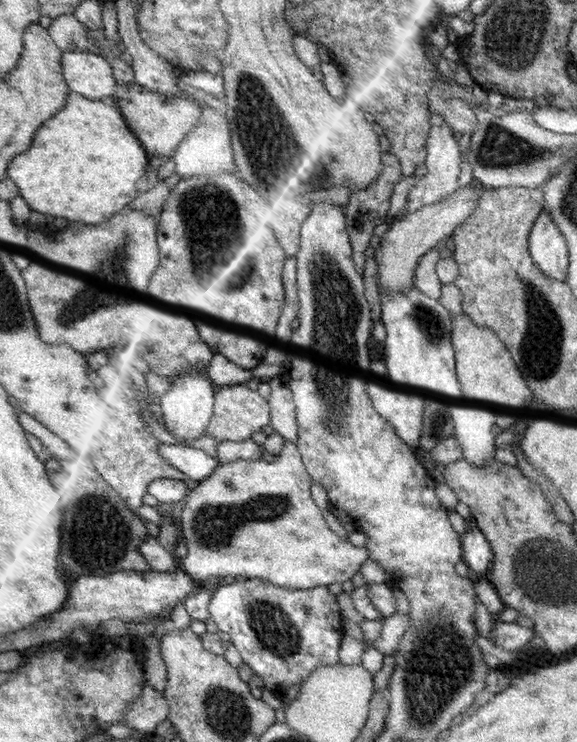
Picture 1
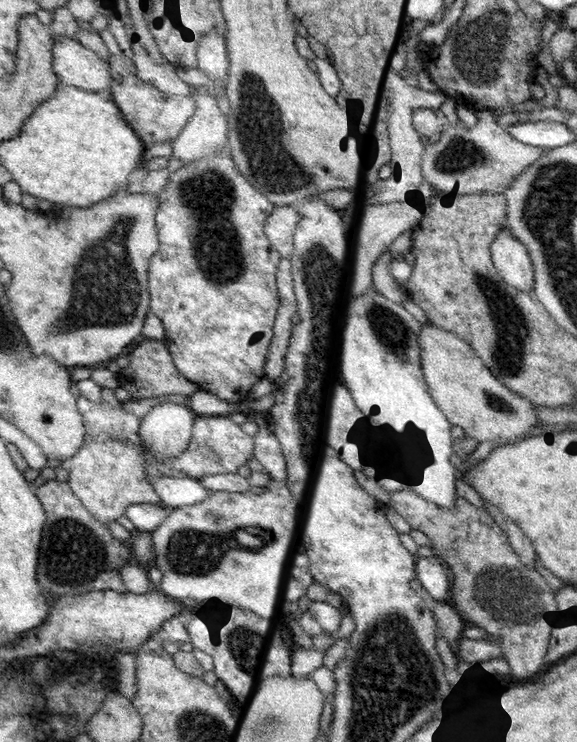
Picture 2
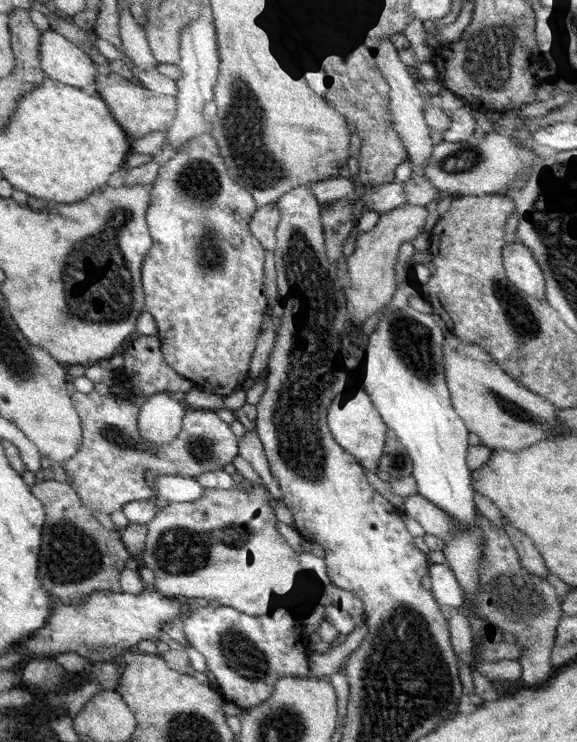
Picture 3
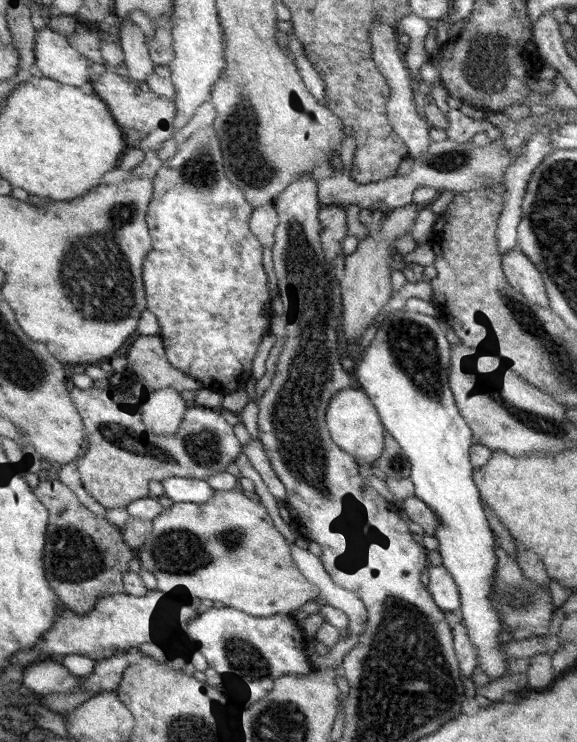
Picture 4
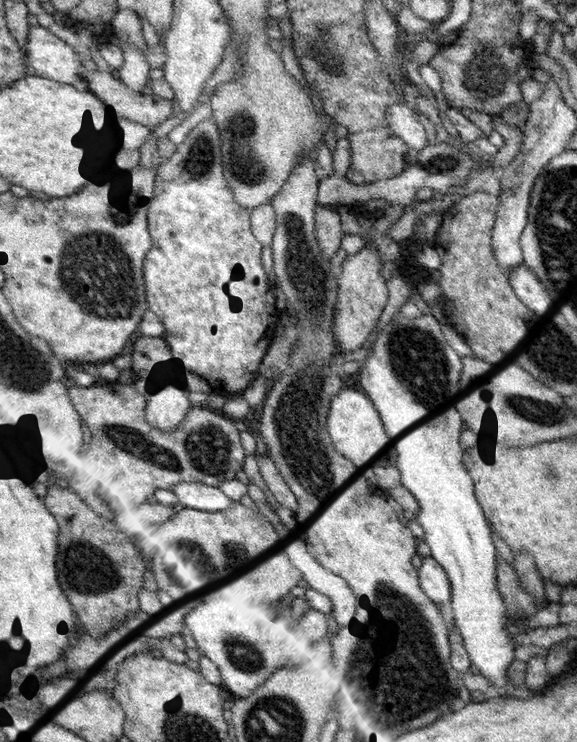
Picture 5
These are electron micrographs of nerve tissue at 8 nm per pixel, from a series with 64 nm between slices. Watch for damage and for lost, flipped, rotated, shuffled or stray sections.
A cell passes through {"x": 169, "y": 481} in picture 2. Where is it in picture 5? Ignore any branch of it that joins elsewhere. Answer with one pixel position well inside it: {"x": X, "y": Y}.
{"x": 199, "y": 497}

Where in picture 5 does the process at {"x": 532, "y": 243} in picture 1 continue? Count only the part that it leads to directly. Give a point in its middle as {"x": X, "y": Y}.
{"x": 525, "y": 285}

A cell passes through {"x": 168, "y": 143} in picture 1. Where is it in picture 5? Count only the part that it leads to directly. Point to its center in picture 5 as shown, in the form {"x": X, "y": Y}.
{"x": 148, "y": 110}

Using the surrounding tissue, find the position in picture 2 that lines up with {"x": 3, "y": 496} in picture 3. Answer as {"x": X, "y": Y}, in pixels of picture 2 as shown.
{"x": 6, "y": 497}

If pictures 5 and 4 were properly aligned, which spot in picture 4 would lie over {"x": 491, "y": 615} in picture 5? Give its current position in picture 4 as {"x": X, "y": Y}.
{"x": 498, "y": 623}

